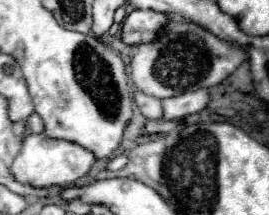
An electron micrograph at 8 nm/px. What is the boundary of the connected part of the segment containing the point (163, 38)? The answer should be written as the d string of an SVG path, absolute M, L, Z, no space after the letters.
M169 19L155 41L137 47L131 61L131 79L139 91L165 99L179 95L189 87L191 91L215 87L223 79L227 79L229 73L233 73L243 61L245 61L243 49L227 45L225 41L221 41L219 37L215 37L213 33L195 23Z

